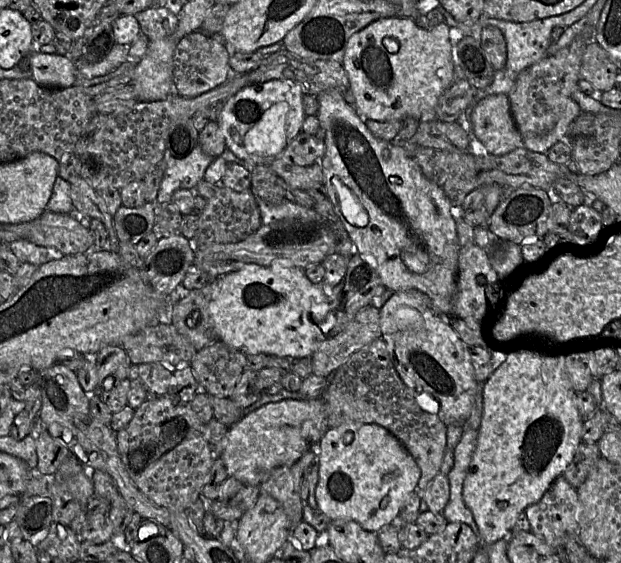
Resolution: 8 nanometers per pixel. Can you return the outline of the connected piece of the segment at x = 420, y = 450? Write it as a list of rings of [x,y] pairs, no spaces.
[[[377,338],[355,352],[330,376],[323,399],[329,428],[348,423],[375,423],[392,433],[420,468],[421,477],[413,492],[419,494],[440,472],[446,452],[447,426],[438,413],[428,413],[419,407],[416,393],[418,392],[409,388],[398,375],[385,341]]]

